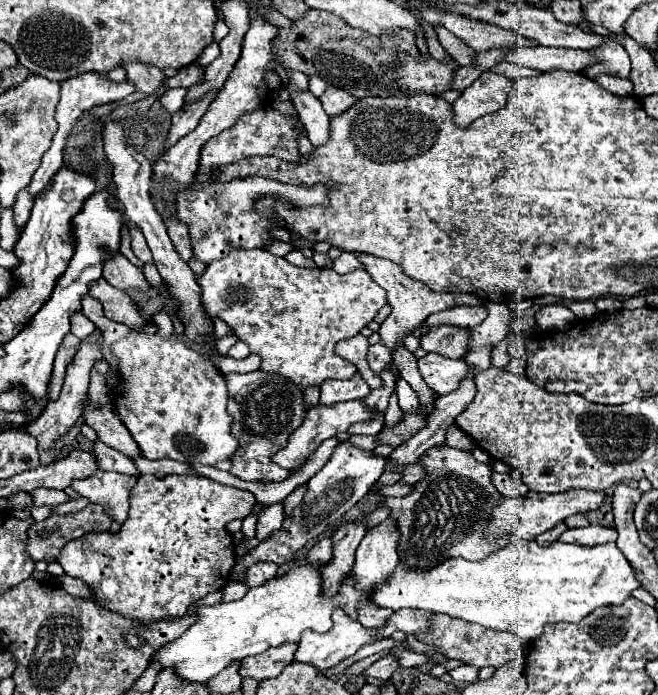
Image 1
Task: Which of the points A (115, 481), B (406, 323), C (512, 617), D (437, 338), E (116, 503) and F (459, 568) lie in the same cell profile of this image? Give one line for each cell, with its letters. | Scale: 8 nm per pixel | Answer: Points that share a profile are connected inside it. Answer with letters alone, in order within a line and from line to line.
A E
B
C F
D

